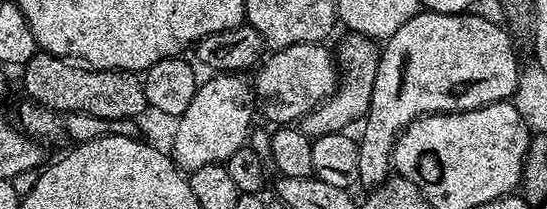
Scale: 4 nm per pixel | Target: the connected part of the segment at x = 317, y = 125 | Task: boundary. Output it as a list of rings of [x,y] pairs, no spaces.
[[[347,32],[346,38],[336,48],[336,64],[340,74],[338,88],[329,99],[322,102],[317,109],[307,113],[300,122],[300,128],[307,137],[313,139],[329,133],[349,130],[353,121],[361,122],[366,116],[372,99],[372,83],[376,83],[379,46],[375,38],[365,37],[359,33]]]

